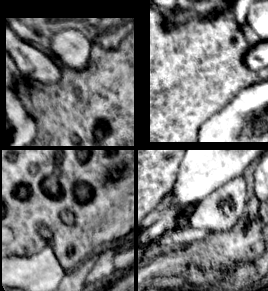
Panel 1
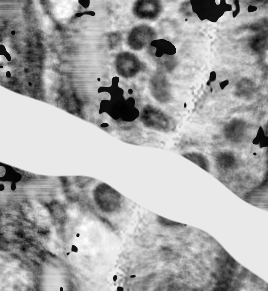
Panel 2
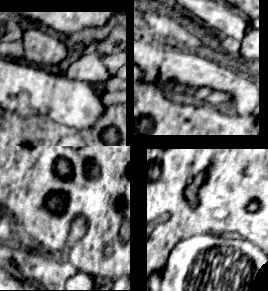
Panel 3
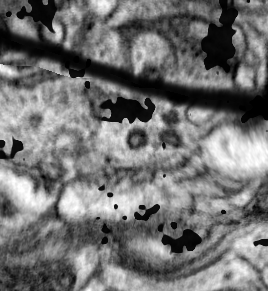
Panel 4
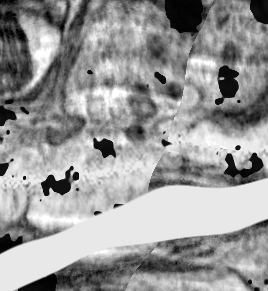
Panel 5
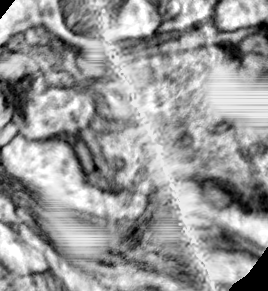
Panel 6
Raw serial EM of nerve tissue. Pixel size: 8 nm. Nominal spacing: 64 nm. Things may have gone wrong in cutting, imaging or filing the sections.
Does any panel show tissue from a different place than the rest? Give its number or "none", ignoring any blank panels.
none

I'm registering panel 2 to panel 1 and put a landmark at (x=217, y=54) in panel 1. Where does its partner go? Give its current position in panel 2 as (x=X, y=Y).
(x=179, y=254)

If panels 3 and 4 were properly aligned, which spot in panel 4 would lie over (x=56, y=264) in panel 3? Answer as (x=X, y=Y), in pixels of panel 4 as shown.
(x=128, y=19)

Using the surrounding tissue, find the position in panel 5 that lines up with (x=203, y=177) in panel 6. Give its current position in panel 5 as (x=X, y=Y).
(x=211, y=111)

